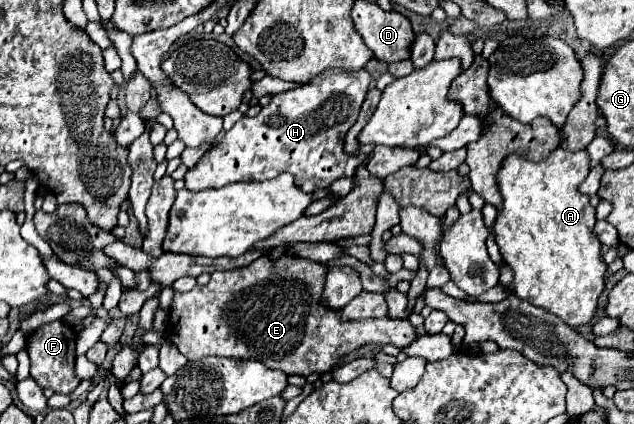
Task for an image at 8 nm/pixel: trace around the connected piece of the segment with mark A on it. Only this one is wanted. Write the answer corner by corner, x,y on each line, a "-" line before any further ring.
562,145
538,163
510,153
498,169
502,205
498,207
492,235
504,263
514,271
514,295
554,313
570,327
590,323
604,289
606,265
594,233
596,211
588,203
588,197
578,191
588,173
588,151
580,149
580,153
572,153

